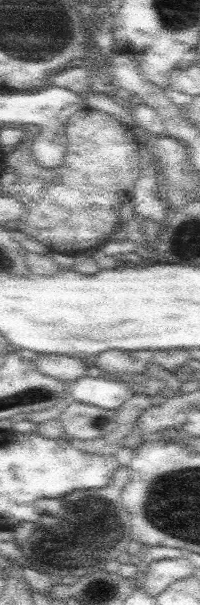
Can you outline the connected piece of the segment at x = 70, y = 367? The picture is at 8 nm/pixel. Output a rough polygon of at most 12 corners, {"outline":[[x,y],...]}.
{"outline":[[40,355],[36,370],[59,381],[78,381],[86,375],[82,359]]}

